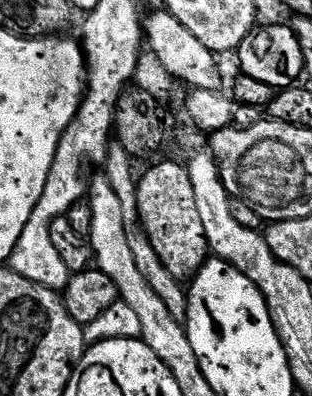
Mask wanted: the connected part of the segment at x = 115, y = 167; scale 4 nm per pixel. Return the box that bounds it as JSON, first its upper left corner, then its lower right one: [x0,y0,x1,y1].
[104,142,188,320]

